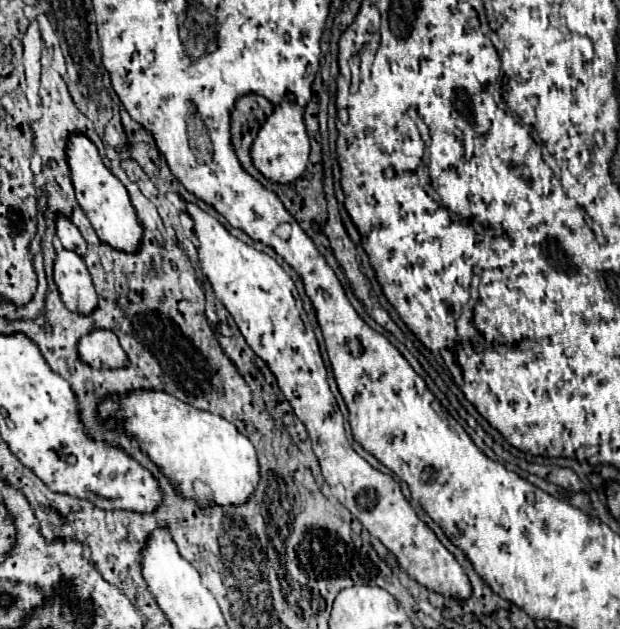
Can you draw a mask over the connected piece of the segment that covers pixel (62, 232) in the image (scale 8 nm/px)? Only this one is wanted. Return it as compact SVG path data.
M62 213L56 215L56 235L64 249L72 249L72 251L80 253L80 257L84 257L86 241L80 235L80 231L76 229L76 225L70 219L66 219Z

